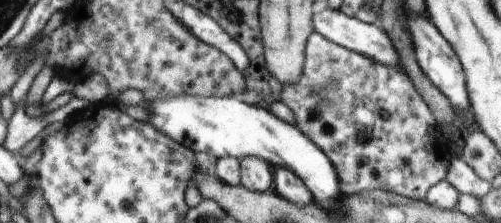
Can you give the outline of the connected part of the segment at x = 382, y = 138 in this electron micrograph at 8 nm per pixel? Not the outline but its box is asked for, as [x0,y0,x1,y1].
[279,32,451,200]

